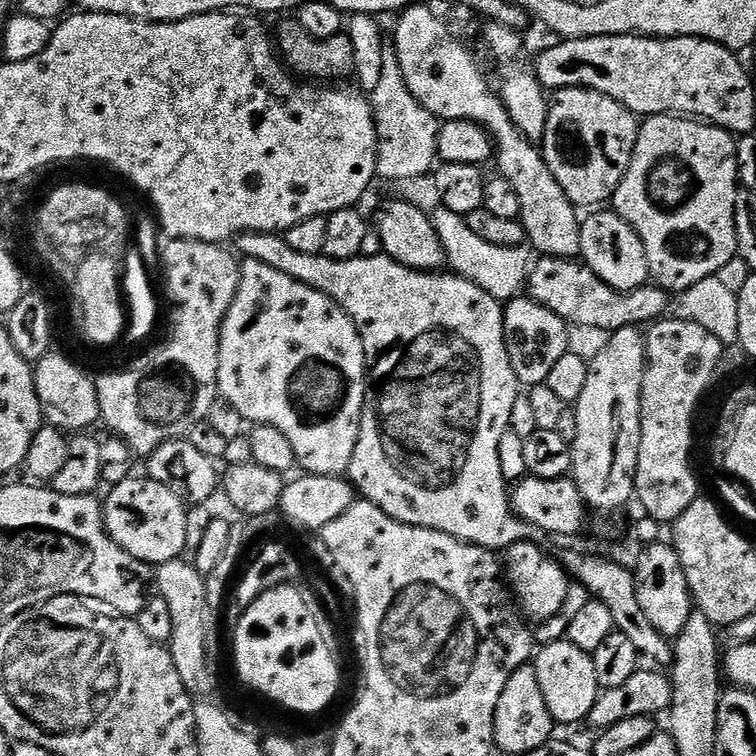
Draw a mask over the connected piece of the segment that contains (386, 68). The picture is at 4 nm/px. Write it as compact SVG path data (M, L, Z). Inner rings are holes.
M385 43L382 60L378 88L370 93L372 113L376 116L376 171L381 181L412 180L428 173L437 163L440 122L409 90L395 43Z

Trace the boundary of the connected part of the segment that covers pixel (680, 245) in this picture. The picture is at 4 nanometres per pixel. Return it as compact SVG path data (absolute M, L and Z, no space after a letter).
M655 115L647 117L640 125L638 142L628 167L628 173L616 187L616 194L610 204L617 214L640 235L642 246L646 250L648 271L651 279L669 294L679 294L693 288L698 282L711 280L733 259L737 259L736 251L736 197L738 195L738 177L736 175L736 142L737 137L718 125L697 118L685 118L683 115Z

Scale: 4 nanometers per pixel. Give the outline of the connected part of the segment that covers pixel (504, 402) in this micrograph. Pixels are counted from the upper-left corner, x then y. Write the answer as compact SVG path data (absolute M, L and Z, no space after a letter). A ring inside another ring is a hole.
M364 254L354 260L341 260L335 268L336 284L323 285L322 291L332 297L339 308L346 310L346 314L354 322L362 338L364 361L368 363L368 399L364 402L358 446L354 446L354 458L346 473L347 479L355 485L359 495L370 503L377 504L382 511L390 514L390 518L398 522L438 530L480 548L507 550L521 542L540 542L540 539L545 539L546 534L541 528L520 519L515 511L510 510L510 488L504 485L504 468L500 465L500 443L503 442L504 435L509 435L514 402L522 394L522 385L516 379L514 366L510 366L510 354L506 354L504 308L501 301L494 299L486 290L464 276L440 276L444 274L439 271L415 272L383 254L372 257Z

